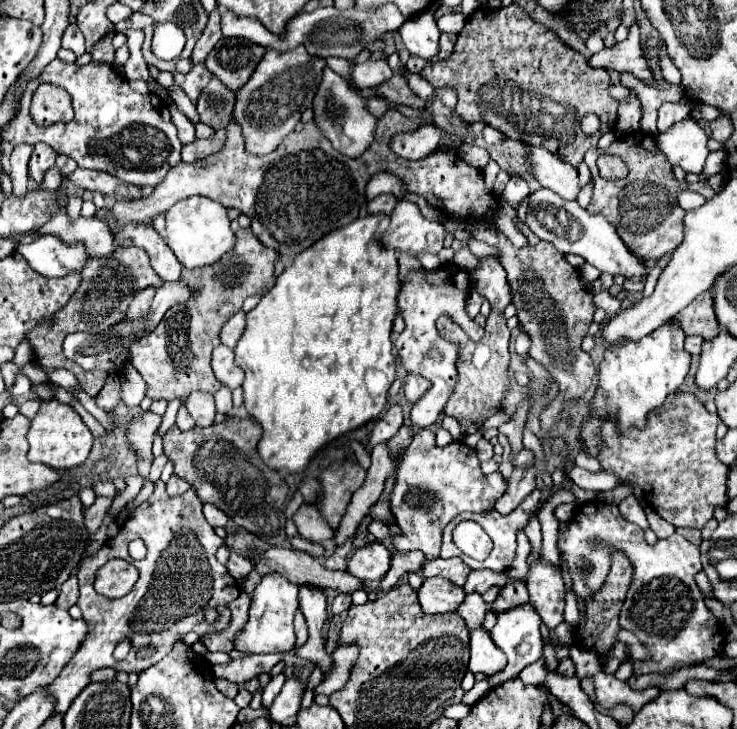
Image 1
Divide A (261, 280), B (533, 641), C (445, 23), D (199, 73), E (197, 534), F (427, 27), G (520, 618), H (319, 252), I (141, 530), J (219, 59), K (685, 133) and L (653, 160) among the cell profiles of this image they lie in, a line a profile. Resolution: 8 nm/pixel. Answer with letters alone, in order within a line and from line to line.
A
B G
C
D
E I
F
H
J
K
L

